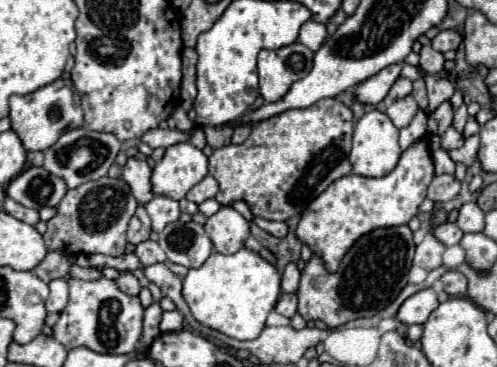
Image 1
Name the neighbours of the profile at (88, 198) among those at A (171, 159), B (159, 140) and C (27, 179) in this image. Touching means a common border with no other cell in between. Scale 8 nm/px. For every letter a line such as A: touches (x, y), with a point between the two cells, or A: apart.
A: apart
B: apart
C: touches (62, 198)

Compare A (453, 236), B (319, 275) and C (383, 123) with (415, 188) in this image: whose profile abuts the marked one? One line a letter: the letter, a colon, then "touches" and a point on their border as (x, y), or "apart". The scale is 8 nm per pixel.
A: apart
B: touches (352, 246)
C: touches (379, 176)

